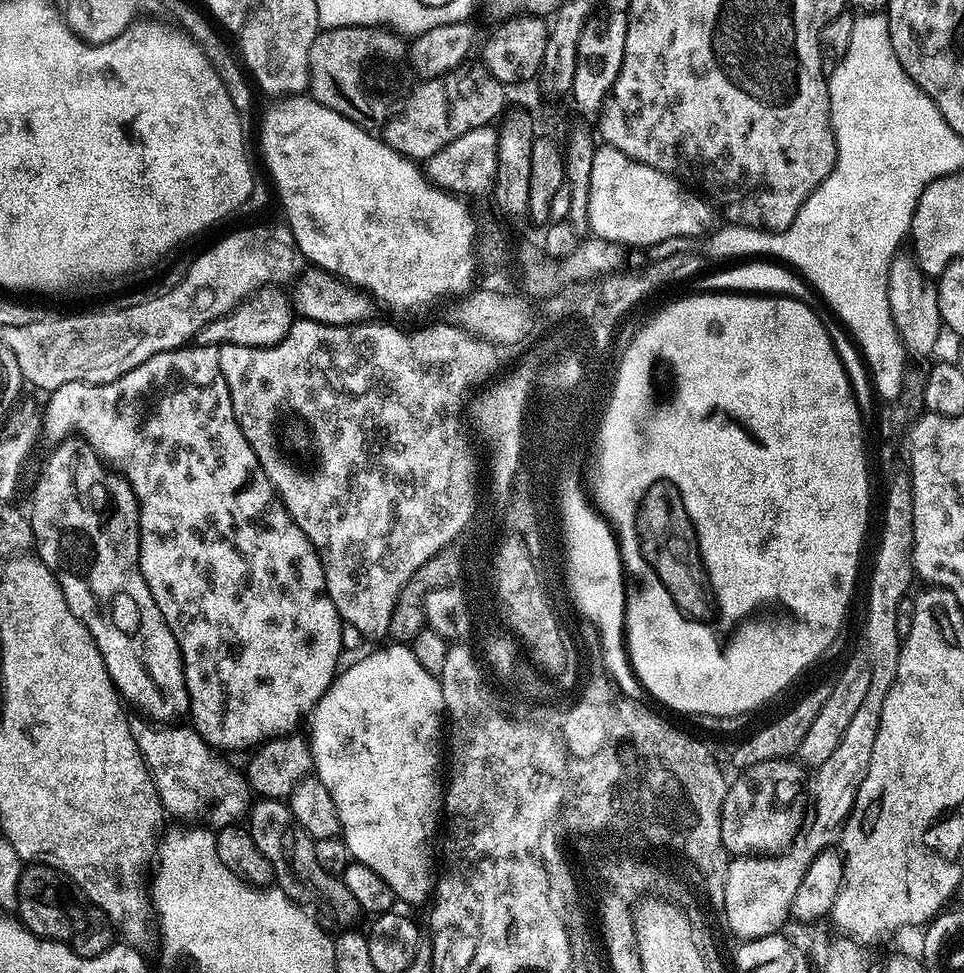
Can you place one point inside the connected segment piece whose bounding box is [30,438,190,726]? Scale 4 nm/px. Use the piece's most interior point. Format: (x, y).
(85, 519)

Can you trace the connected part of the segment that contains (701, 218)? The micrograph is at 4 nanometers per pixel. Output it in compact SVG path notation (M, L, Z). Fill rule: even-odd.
M601 143L597 147L589 188L589 229L595 239L627 246L664 244L683 236L700 238L713 227L712 216L712 205L673 176L654 170L654 166L634 162L634 158L609 144Z

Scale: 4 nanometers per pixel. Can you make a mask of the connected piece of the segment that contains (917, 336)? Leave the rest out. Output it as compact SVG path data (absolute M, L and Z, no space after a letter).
M898 252L891 260L887 274L887 297L890 301L891 317L903 338L905 349L914 354L928 354L933 350L939 332L942 332L943 320L937 304L939 289L935 281L928 281L919 261L911 253L904 253Z

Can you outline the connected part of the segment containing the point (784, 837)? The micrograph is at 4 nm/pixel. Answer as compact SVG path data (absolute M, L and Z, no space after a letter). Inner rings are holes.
M785 758L783 760L767 760L764 764L759 764L758 766L754 766L753 768L747 769L743 773L744 780L740 780L731 785L728 798L724 801L724 807L722 809L722 815L720 818L720 832L722 834L722 842L724 843L724 848L728 853L731 853L733 857L737 856L766 856L769 854L780 854L785 850L783 848L791 849L793 847L792 839L799 837L801 835L802 829L806 824L806 816L804 820L804 772L799 768L798 765L792 764L791 759Z

